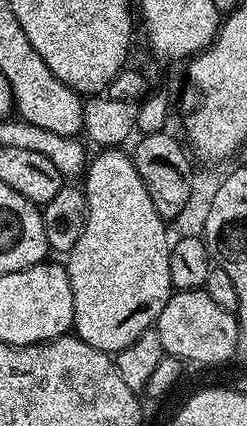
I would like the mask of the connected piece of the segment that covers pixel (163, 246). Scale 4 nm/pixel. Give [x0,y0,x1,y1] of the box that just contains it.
[65,147,172,355]

